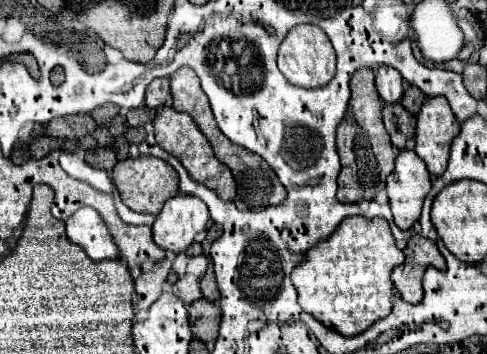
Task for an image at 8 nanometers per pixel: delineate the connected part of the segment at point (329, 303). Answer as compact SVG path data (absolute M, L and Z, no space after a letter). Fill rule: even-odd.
M344 218L326 242L316 242L304 256L306 258L292 270L292 284L298 290L298 304L304 312L344 336L360 334L372 326L374 320L390 314L394 290L390 272L396 264L404 262L404 254L396 248L384 218Z

